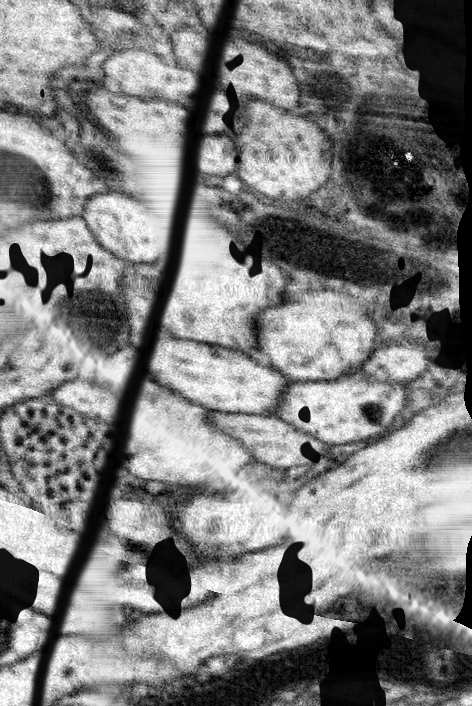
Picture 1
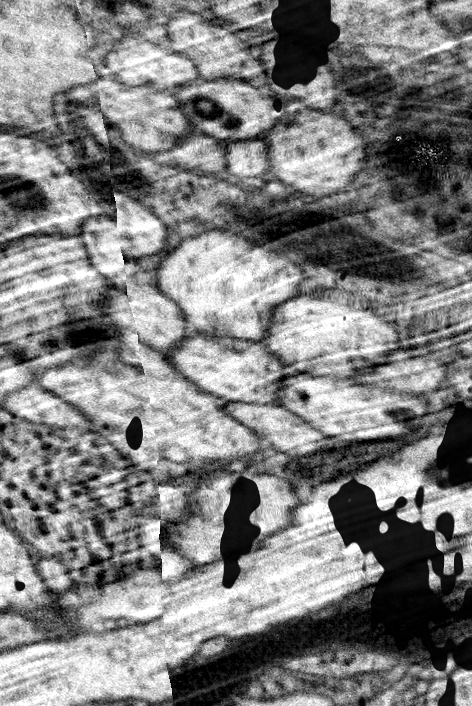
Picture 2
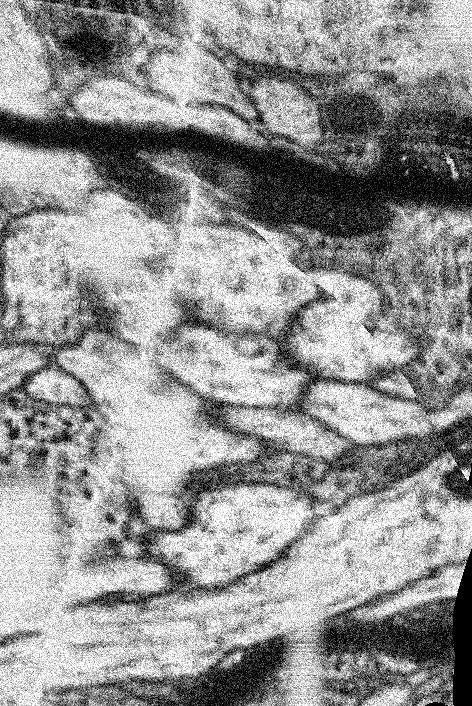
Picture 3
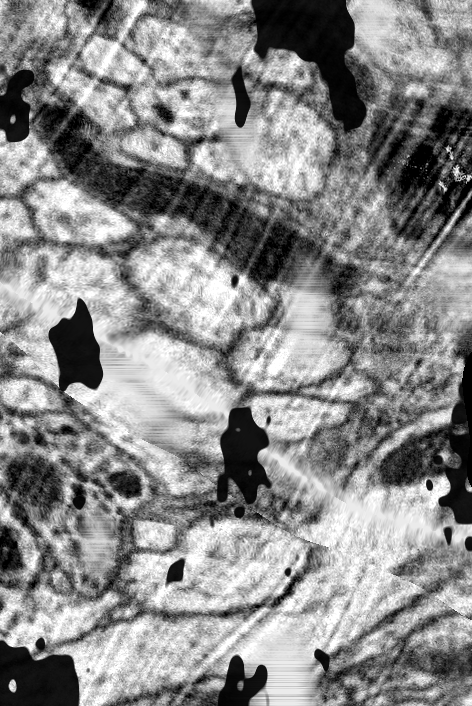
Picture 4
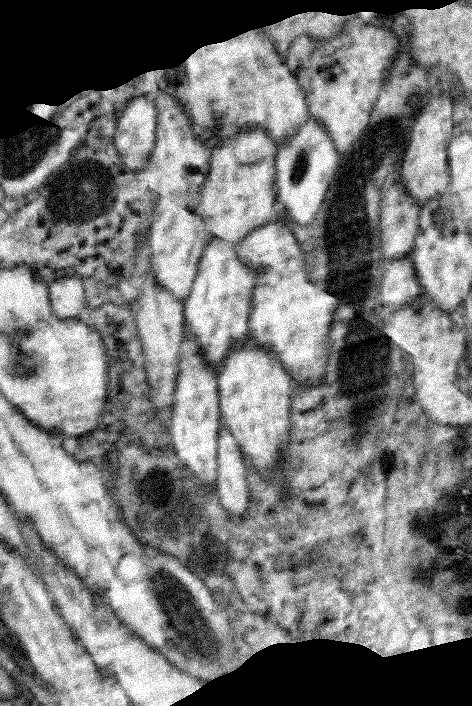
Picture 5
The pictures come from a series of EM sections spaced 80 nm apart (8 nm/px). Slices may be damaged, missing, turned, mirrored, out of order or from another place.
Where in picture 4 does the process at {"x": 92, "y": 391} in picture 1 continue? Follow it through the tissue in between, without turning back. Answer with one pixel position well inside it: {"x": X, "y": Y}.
{"x": 22, "y": 394}

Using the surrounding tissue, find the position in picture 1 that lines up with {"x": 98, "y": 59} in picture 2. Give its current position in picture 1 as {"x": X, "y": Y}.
{"x": 90, "y": 66}

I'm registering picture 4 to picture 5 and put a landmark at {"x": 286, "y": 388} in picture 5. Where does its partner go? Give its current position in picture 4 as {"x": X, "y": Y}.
{"x": 257, "y": 328}

